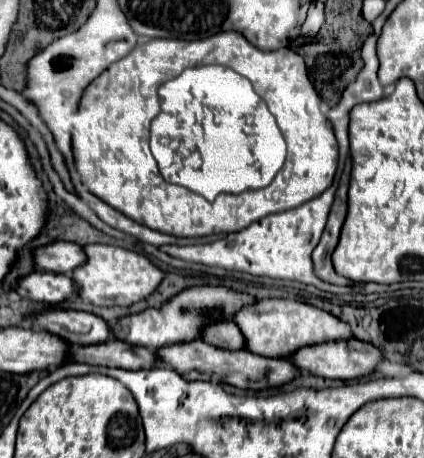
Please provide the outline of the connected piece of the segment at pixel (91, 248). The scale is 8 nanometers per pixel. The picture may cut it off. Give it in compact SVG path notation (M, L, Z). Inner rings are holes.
M85 245L83 251L87 255L87 261L77 269L73 269L69 277L73 285L77 285L77 297L93 305L127 307L139 299L145 299L151 291L155 291L155 287L163 279L163 273L147 257L135 251L127 251L115 245Z

